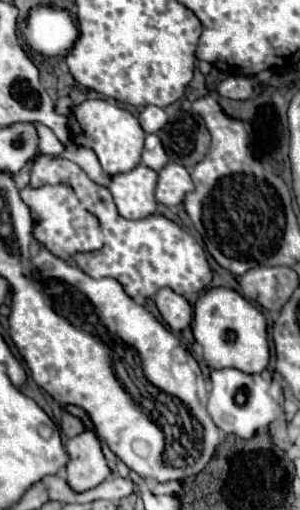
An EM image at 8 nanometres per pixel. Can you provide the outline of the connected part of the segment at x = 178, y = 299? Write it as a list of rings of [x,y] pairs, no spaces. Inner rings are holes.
[[[161,289],[155,295],[155,305],[163,317],[163,321],[173,329],[173,331],[183,331],[189,327],[193,319],[193,309],[189,301],[181,295],[177,295],[173,289]]]

